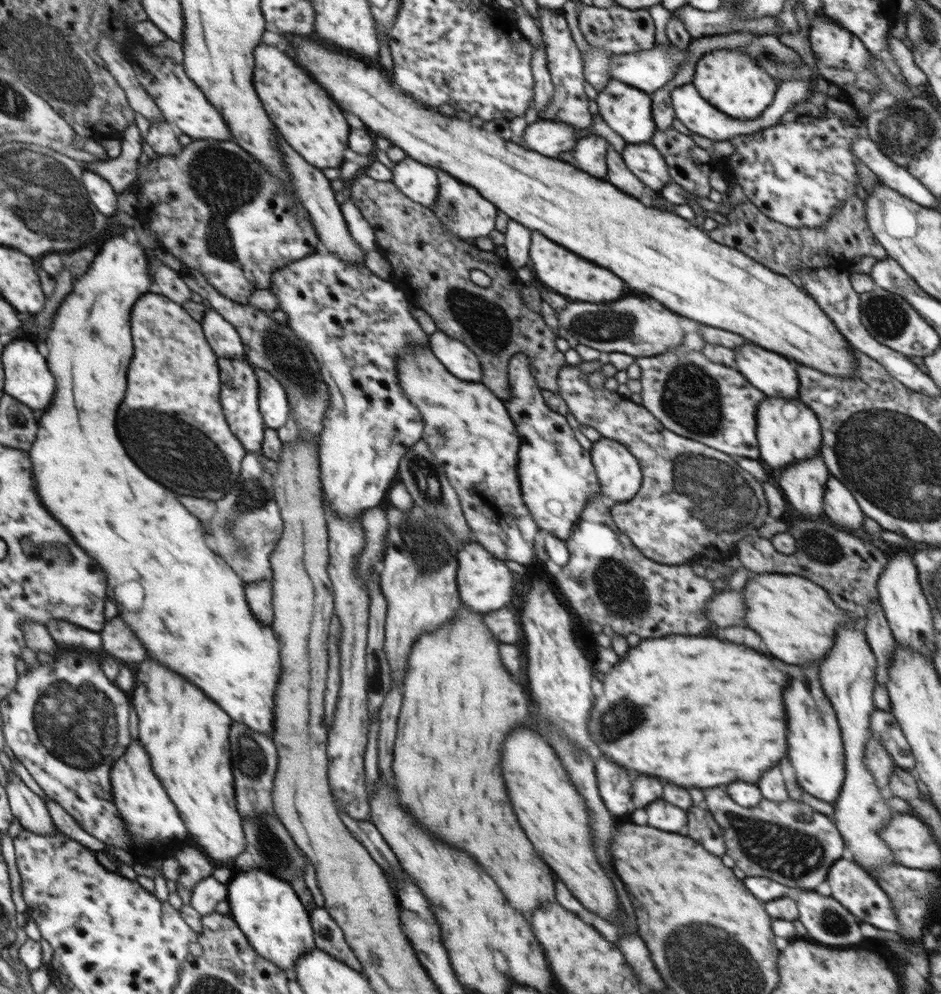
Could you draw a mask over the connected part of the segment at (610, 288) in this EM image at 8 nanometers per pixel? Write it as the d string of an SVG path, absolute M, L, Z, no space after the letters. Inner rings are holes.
M531 230L531 245L529 248L529 258L532 259L532 273L546 287L554 292L565 296L571 301L582 301L589 303L596 302L612 302L620 299L624 292L624 282L612 274L606 268L600 268L576 254L572 254L570 250L554 244L552 240L548 240L546 236L542 236L540 232Z

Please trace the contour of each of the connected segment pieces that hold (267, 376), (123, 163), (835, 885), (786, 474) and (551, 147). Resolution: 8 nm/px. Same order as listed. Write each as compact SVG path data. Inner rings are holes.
M250 365L259 379L259 409L266 428L278 430L288 420L290 410L285 388L267 370Z
M131 123L126 128L126 132L128 132L128 138L124 138L124 142L121 143L120 155L107 158L105 161L80 163L84 170L95 172L105 178L117 193L124 192L131 182L135 182L138 158L143 153L142 138L136 123Z
M838 859L830 866L825 878L832 890L834 897L844 908L847 908L854 916L857 916L861 922L868 922L880 930L886 930L895 935L899 932L899 922L894 914L892 903L888 895L881 889L878 881L870 876L866 869L863 869L858 863L847 859Z
M818 454L782 470L776 486L800 516L816 519L823 511L824 491L830 475L824 459Z
M538 120L525 128L522 142L518 144L538 154L557 159L560 152L571 152L576 146L578 139L575 132L575 128L566 123Z

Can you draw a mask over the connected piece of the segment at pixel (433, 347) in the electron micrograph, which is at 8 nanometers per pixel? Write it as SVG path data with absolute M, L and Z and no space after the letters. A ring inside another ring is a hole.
M437 330L429 336L429 349L456 378L474 382L482 380L481 364L463 342Z

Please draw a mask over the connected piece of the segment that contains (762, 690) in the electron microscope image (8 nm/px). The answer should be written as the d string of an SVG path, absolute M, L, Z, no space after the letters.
M668 636L668 638L652 638L652 640L642 640L640 646L634 646L628 650L628 654L610 670L604 674L602 680L602 696L595 698L592 705L590 720L588 721L588 732L590 738L596 742L598 750L616 762L618 766L632 770L636 774L644 776L656 776L666 782L678 784L682 788L714 788L720 784L730 784L734 780L744 780L756 784L762 776L764 770L770 766L778 764L786 756L786 712L784 712L784 702L782 702L782 690L788 686L788 674L780 672L774 668L772 660L766 658L764 654L758 654L746 646L736 646L732 642L722 642L716 638L698 638L698 636Z

